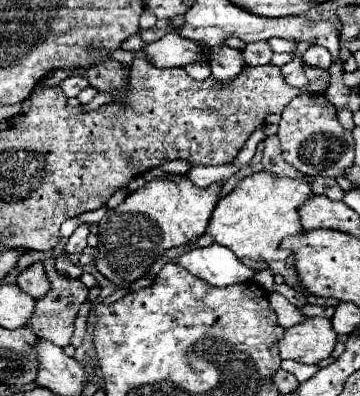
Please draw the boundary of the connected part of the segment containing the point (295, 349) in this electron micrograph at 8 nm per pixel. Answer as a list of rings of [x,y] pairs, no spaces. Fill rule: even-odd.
[[[307,318],[299,326],[285,330],[279,342],[281,358],[289,358],[303,364],[319,364],[329,358],[337,344],[337,332],[333,332],[331,320],[327,318]]]

